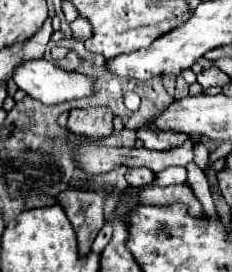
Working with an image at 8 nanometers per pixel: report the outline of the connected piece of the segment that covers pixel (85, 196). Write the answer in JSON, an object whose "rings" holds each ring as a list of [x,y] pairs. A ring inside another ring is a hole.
{"rings":[[[69,189],[61,191],[57,197],[57,203],[65,209],[79,241],[79,253],[87,255],[91,251],[91,243],[99,229],[103,227],[103,205],[105,205],[105,193],[103,191],[79,191]]]}

